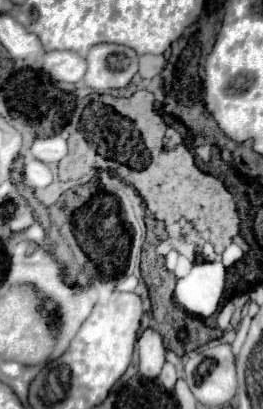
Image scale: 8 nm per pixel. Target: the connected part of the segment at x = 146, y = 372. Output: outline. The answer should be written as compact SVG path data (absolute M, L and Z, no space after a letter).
M146 329L138 339L138 351L140 351L140 373L148 379L156 379L166 361L164 359L166 347L162 343L162 337L154 329Z

